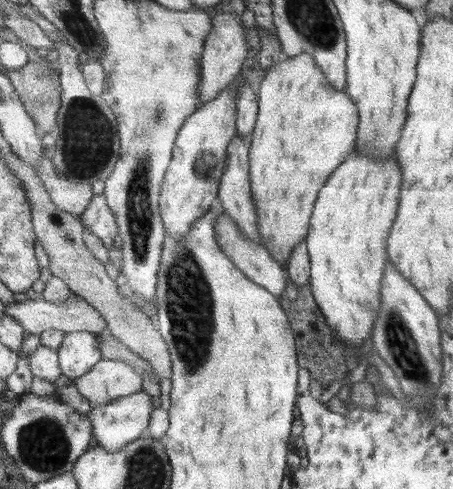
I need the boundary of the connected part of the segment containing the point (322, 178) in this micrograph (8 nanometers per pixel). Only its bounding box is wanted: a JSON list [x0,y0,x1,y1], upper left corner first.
[249,52,358,266]

